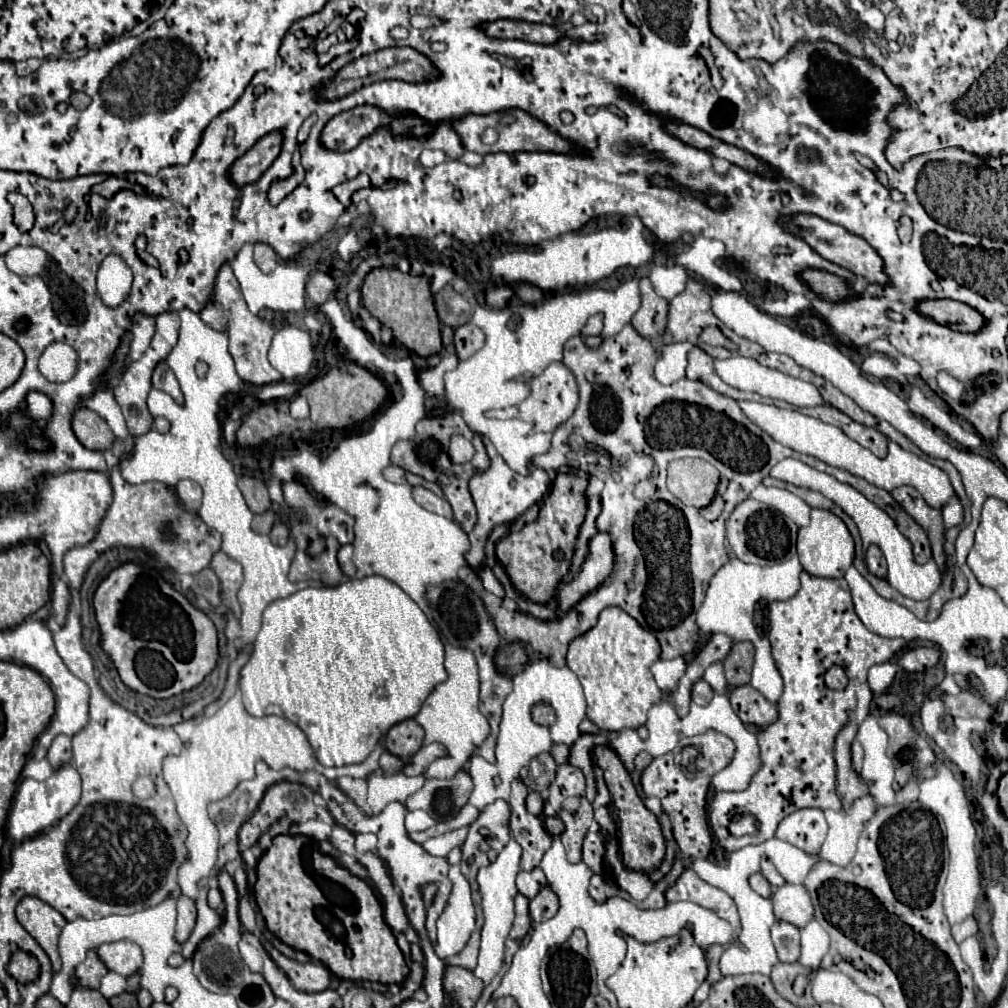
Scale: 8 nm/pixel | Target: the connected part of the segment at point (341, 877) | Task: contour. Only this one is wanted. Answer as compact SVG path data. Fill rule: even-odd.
M276 836L258 862L254 896L268 930L294 950L306 952L322 962L336 978L400 984L408 976L404 954L382 918L378 898L364 880L352 876L344 866L334 862L334 858L324 856L314 838ZM320 906L334 914L332 918L336 924L340 922L340 936L332 934L318 922L314 910Z

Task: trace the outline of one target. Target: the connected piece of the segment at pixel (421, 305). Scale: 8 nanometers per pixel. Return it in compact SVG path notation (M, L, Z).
M394 268L372 270L362 286L362 304L374 318L378 318L386 328L390 328L394 338L410 352L424 358L442 352L440 320L426 276L404 274Z

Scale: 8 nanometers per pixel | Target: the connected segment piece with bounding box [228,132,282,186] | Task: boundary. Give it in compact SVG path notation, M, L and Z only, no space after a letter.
M270 132L264 138L260 138L254 148L250 148L244 156L240 156L232 166L230 166L230 180L236 186L246 186L256 182L268 166L276 160L282 148L282 136L280 132Z

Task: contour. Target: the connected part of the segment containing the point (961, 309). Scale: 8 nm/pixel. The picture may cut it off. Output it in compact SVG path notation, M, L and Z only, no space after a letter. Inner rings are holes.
M920 300L916 310L922 316L958 332L978 332L986 322L974 308L956 300Z

